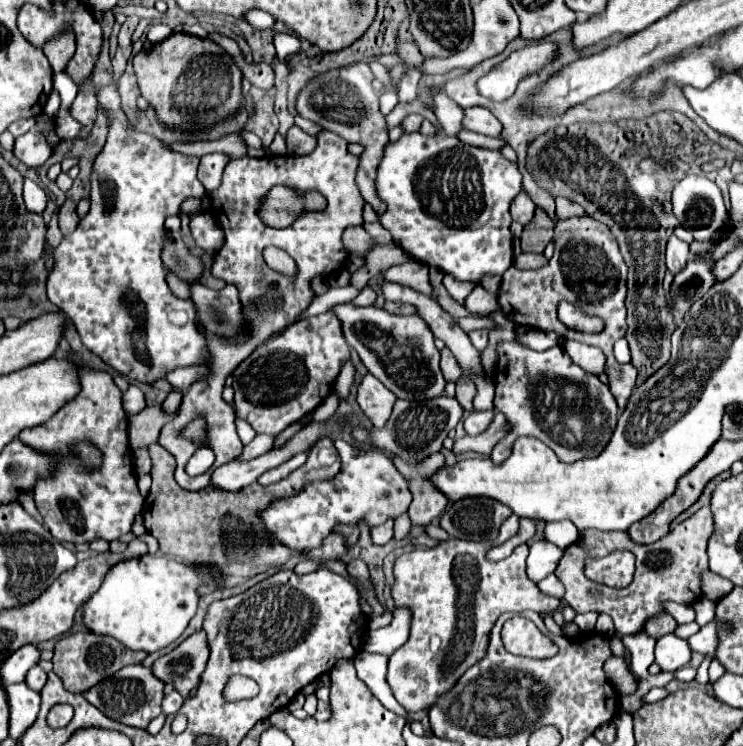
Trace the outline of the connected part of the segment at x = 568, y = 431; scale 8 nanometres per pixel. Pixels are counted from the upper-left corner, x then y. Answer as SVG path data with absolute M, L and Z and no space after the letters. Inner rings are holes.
M515 340L501 342L497 344L497 358L495 408L505 414L509 432L491 452L491 460L495 464L507 460L511 444L519 436L539 438L559 456L561 462L577 462L603 452L619 416L619 408L609 392L609 386L605 386L595 374L577 366L561 346L537 352L517 344ZM533 402L539 402L539 406ZM543 414L547 416L543 418Z

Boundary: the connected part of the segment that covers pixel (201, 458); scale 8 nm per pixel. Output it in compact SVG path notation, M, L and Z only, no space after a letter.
M199 448L199 450L191 456L191 460L187 462L185 472L187 472L189 476L203 474L203 472L207 472L207 470L211 468L211 464L213 464L214 461L215 455L212 450L209 450L209 448Z

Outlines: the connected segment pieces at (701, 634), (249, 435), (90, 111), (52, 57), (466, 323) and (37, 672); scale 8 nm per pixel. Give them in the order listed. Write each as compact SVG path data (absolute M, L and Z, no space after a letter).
M715 620L707 626L703 626L695 636L687 638L689 650L691 652L701 652L701 654L711 654L715 658L715 646L718 643L717 624Z
M237 418L237 432L239 432L239 438L241 438L243 444L249 444L249 442L255 438L253 428L251 428L247 422L243 422L241 418Z
M91 78L83 80L83 84L79 86L79 94L77 94L75 102L71 104L69 112L81 124L79 138L87 138L87 134L91 132L95 118L97 118L97 96L95 96L95 84Z
M59 32L59 36L55 36L55 40L49 40L47 46L43 46L43 52L53 68L53 72L63 72L63 68L67 66L67 60L71 60L71 56L75 54L75 36L71 36L71 32Z
M459 318L457 324L465 330L465 332L471 332L471 330L477 330L477 328L493 328L493 320L491 318Z
M35 666L35 668L31 668L29 670L29 674L27 674L27 686L31 688L31 690L35 690L35 692L41 692L41 688L45 686L45 682L47 682L47 672L41 668L41 666Z

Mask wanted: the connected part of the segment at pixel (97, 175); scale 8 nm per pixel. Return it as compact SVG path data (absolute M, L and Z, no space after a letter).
M115 84L99 90L99 104L109 116L109 134L91 174L91 208L81 218L77 230L65 236L53 250L55 268L47 280L47 296L73 320L83 346L119 374L151 384L165 378L165 374L177 366L209 362L209 348L197 328L193 302L173 296L165 282L167 270L161 262L165 236L163 220L171 214L179 214L183 200L203 198L203 184L197 180L199 158L171 152L157 138L145 132L135 132L121 108L121 96Z

